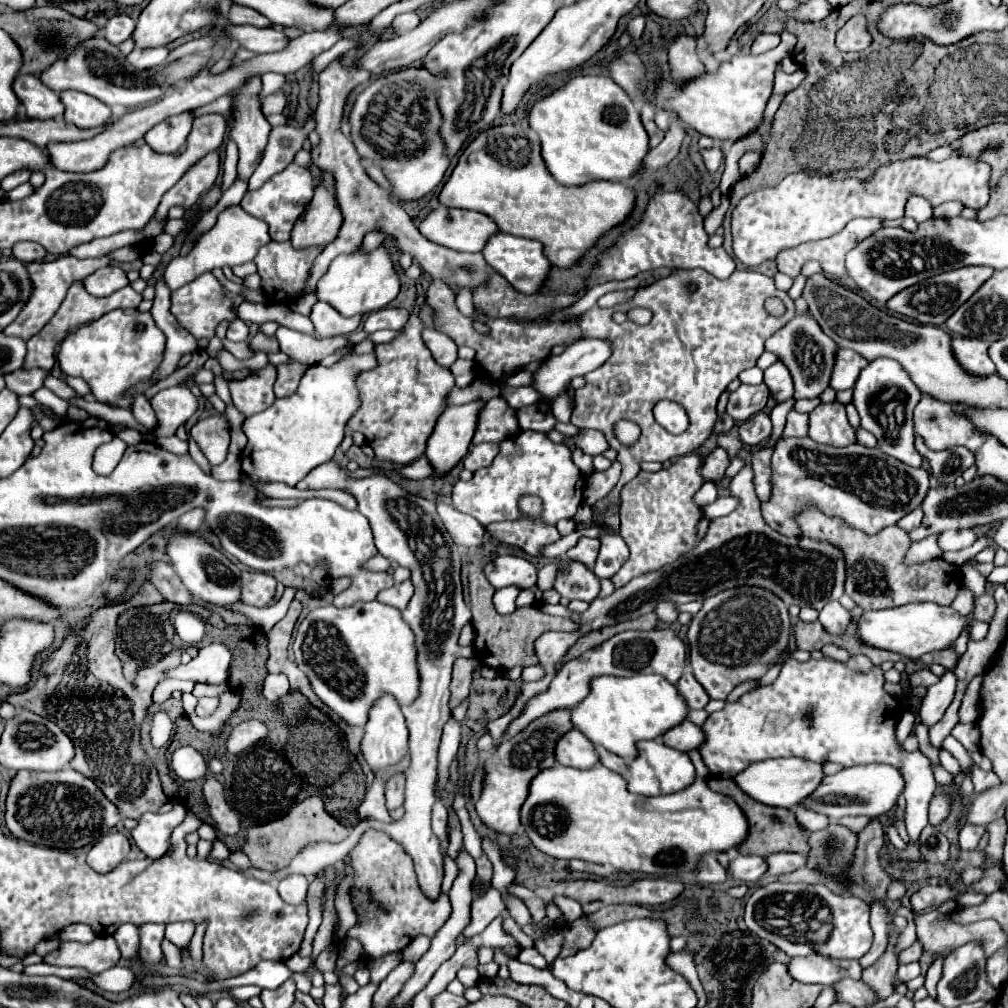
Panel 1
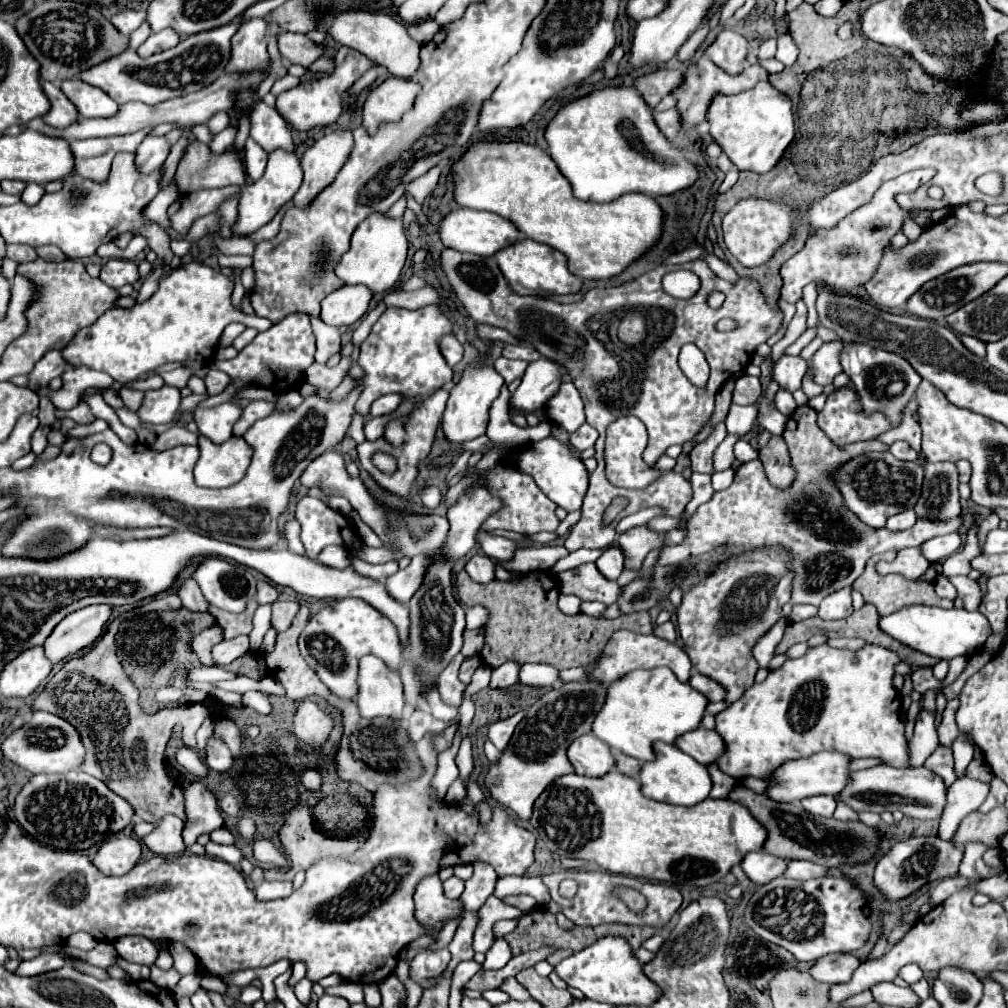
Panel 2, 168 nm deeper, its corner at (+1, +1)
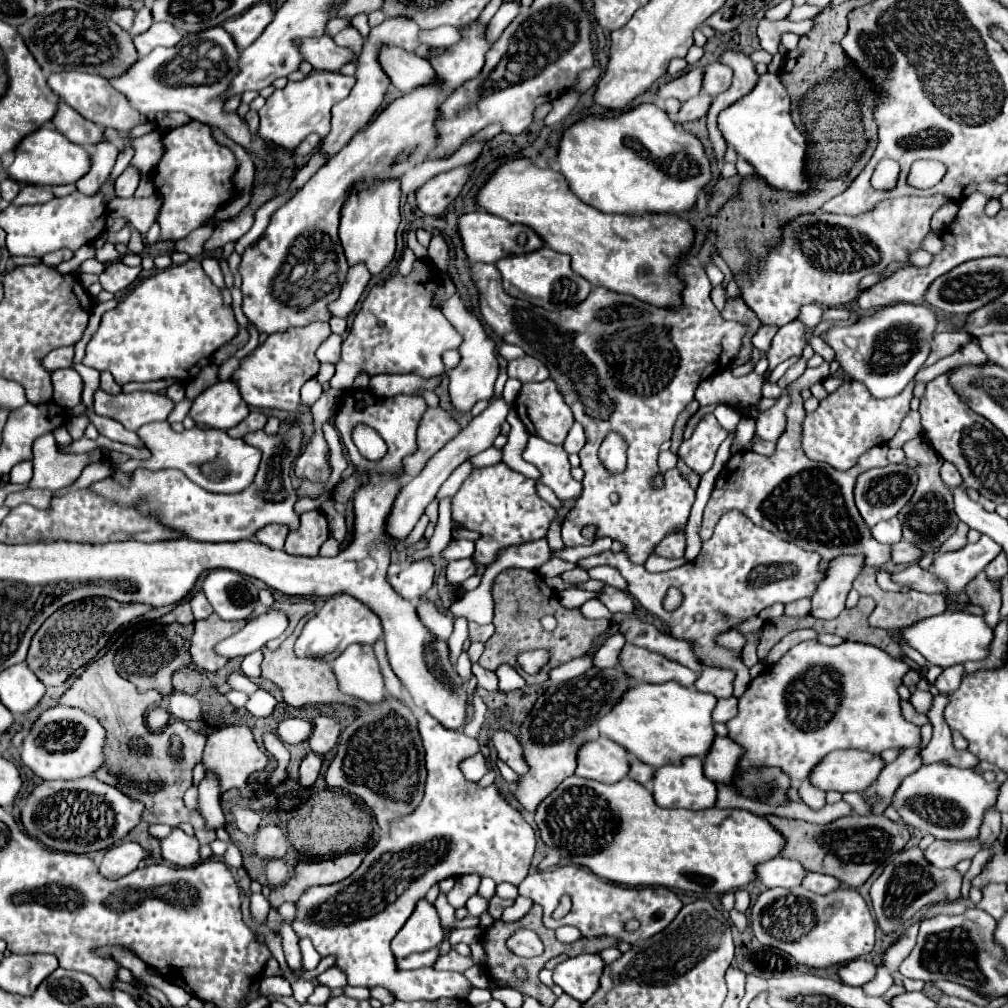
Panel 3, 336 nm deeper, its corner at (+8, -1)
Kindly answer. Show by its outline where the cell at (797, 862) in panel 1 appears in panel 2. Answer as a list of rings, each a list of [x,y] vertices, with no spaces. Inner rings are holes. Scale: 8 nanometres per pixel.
[[[788,861],[788,867],[784,871],[784,877],[790,877],[790,879],[810,879],[810,877],[822,877],[822,875],[826,875],[826,867],[810,861]]]

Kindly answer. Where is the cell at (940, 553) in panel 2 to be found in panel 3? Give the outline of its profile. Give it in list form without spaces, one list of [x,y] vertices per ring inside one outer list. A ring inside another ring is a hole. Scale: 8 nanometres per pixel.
[[[899,541],[899,543],[891,545],[891,561],[897,563],[897,565],[899,563],[901,565],[915,563],[921,557],[923,557],[923,553],[919,549],[915,549],[915,545],[911,545],[909,541]]]

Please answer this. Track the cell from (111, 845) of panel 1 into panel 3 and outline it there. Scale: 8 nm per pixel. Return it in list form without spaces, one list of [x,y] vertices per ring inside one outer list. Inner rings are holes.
[[[127,841],[105,853],[105,857],[99,865],[99,871],[107,879],[121,879],[121,877],[129,875],[131,871],[135,871],[139,867],[139,863],[143,861],[143,857],[145,857],[145,851],[137,843]]]

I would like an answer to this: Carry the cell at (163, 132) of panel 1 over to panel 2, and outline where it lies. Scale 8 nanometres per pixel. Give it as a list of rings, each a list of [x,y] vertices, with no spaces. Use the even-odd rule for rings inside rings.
[[[154,135],[146,137],[136,151],[138,167],[142,167],[142,171],[154,171],[154,169],[162,167],[170,153],[170,147],[172,145],[166,137],[154,137]]]

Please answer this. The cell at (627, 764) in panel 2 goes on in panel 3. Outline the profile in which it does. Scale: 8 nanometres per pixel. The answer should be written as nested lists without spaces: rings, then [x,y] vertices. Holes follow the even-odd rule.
[[[635,755],[631,757],[631,771],[629,771],[631,779],[635,779],[637,783],[643,783],[643,785],[651,785],[653,773],[655,773],[655,769],[651,765],[639,761]]]

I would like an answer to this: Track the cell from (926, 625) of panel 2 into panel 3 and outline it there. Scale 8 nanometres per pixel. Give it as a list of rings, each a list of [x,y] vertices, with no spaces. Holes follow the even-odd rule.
[[[953,611],[923,619],[907,629],[901,629],[901,637],[913,649],[917,649],[931,665],[939,665],[945,669],[951,665],[963,665],[967,661],[985,659],[989,655],[989,647],[993,641],[993,629],[979,615],[967,611]]]

